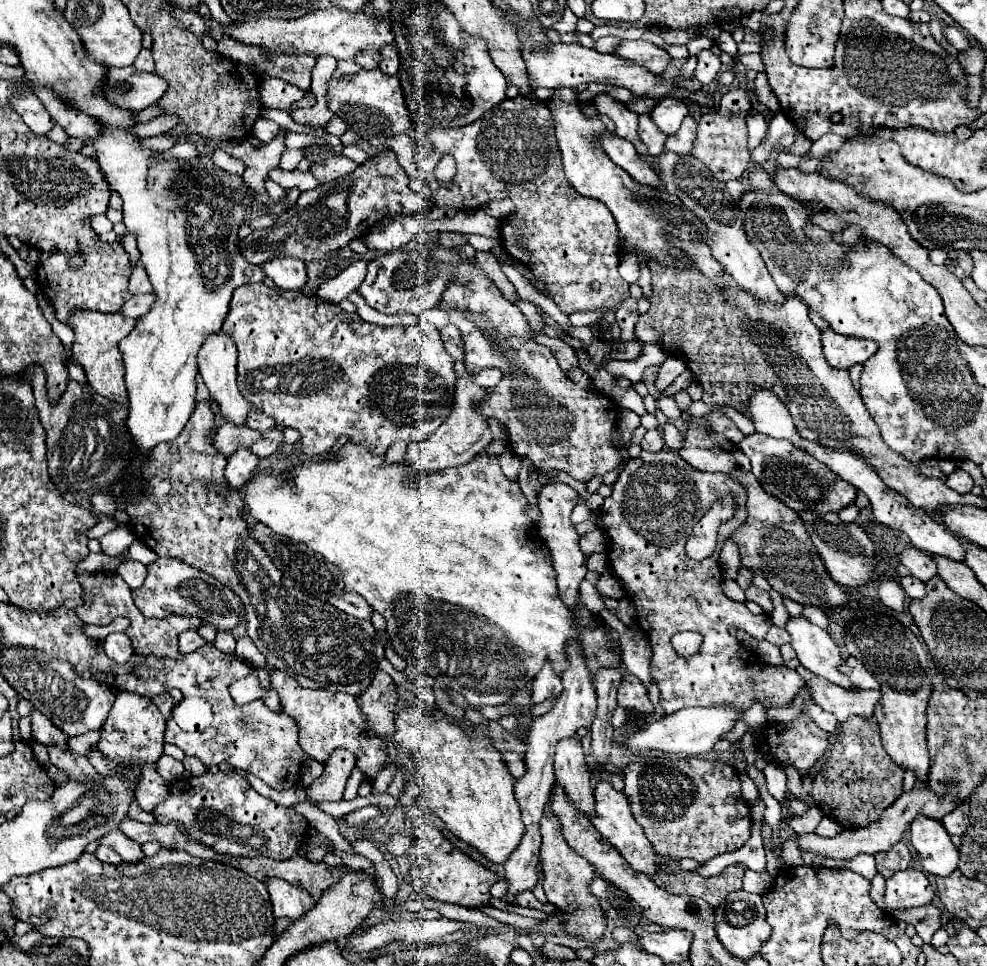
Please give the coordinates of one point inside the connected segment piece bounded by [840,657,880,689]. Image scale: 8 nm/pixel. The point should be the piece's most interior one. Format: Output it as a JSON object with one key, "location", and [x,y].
{"location":[852,667]}

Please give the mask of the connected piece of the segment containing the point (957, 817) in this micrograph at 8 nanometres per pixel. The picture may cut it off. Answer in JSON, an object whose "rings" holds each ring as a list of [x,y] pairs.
{"rings":[[[964,803],[964,805],[956,807],[952,813],[944,815],[940,823],[948,831],[948,835],[962,835],[966,831],[966,825],[968,825],[968,815],[970,815],[968,813],[968,803]]]}

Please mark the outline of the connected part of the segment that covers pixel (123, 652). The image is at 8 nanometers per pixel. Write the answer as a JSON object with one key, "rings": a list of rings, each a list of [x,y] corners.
{"rings":[[[110,633],[104,643],[104,653],[114,659],[116,663],[126,663],[130,657],[132,657],[132,645],[130,645],[130,639],[126,637],[126,633]]]}

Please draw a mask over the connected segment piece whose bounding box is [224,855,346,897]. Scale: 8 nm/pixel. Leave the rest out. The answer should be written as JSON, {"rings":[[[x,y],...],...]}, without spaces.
{"rings":[[[260,855],[256,859],[254,857],[230,857],[224,861],[230,863],[232,867],[240,867],[248,875],[262,879],[262,881],[266,877],[284,879],[288,883],[294,883],[296,887],[302,887],[304,891],[312,893],[314,897],[322,895],[324,889],[328,889],[330,885],[340,881],[340,877],[346,873],[344,865],[332,867],[332,865],[326,865],[324,861],[312,863],[300,855],[286,859],[286,861],[272,861],[264,855]]]}

